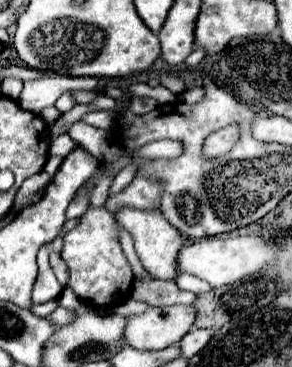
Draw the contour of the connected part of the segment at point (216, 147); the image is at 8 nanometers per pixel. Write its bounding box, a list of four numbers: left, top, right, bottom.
[204,126,238,158]

